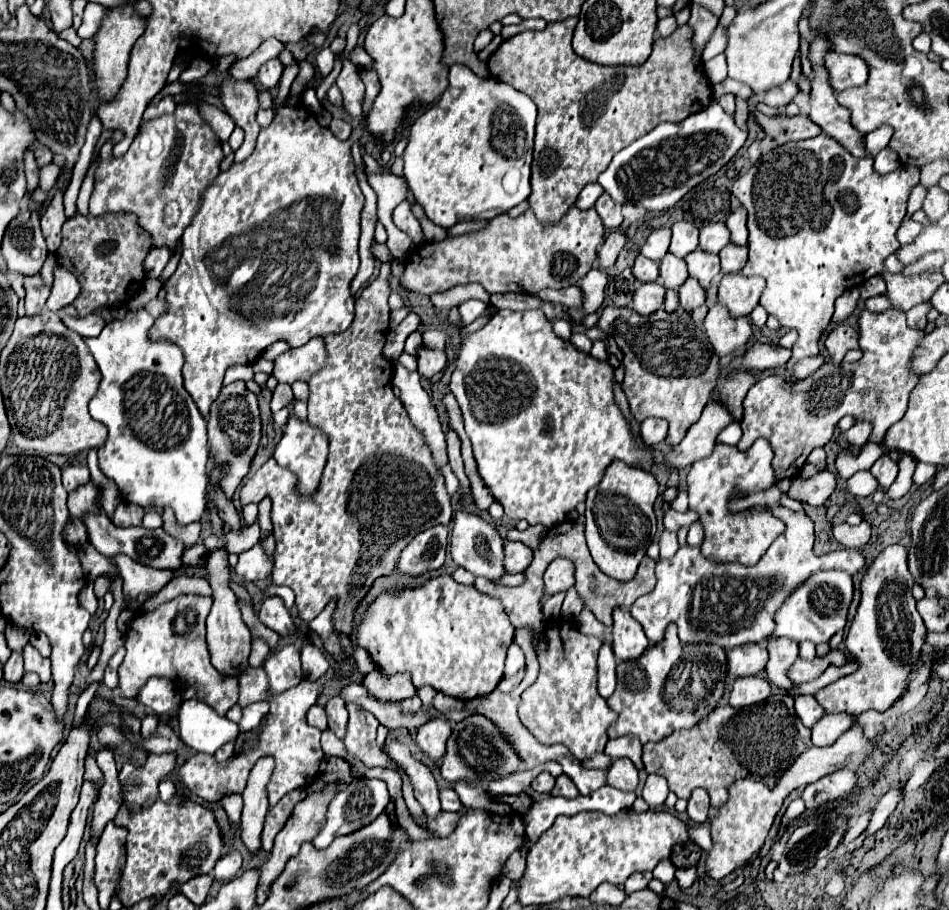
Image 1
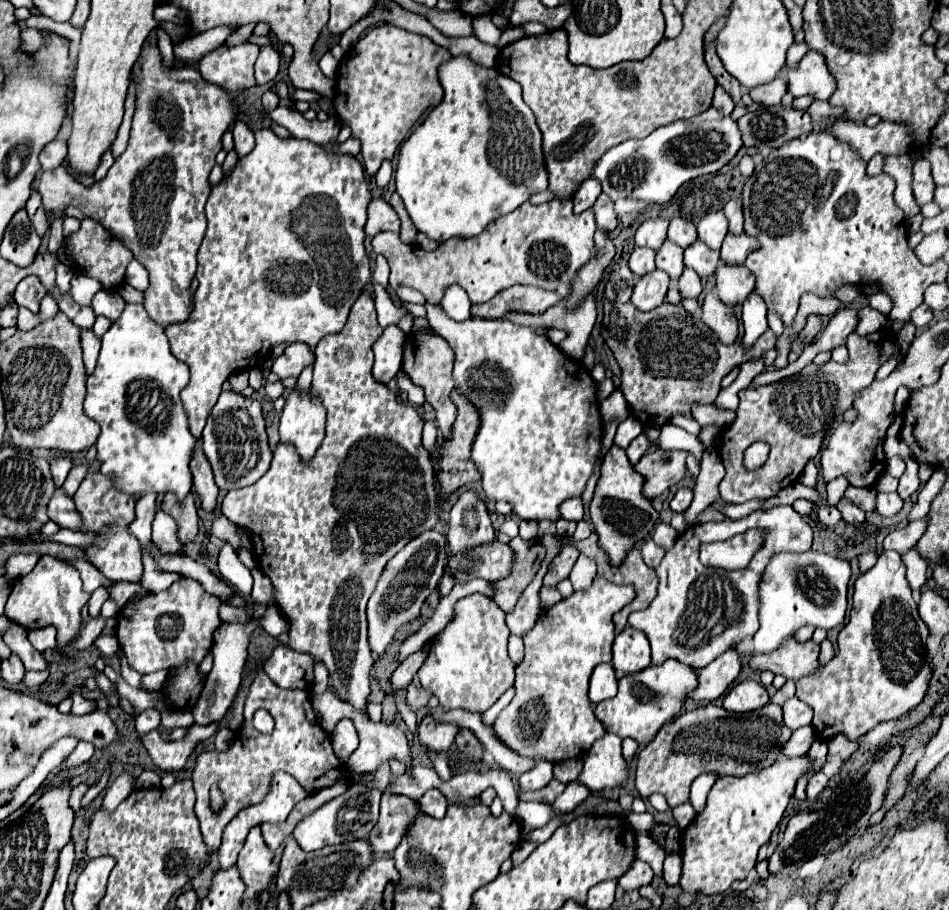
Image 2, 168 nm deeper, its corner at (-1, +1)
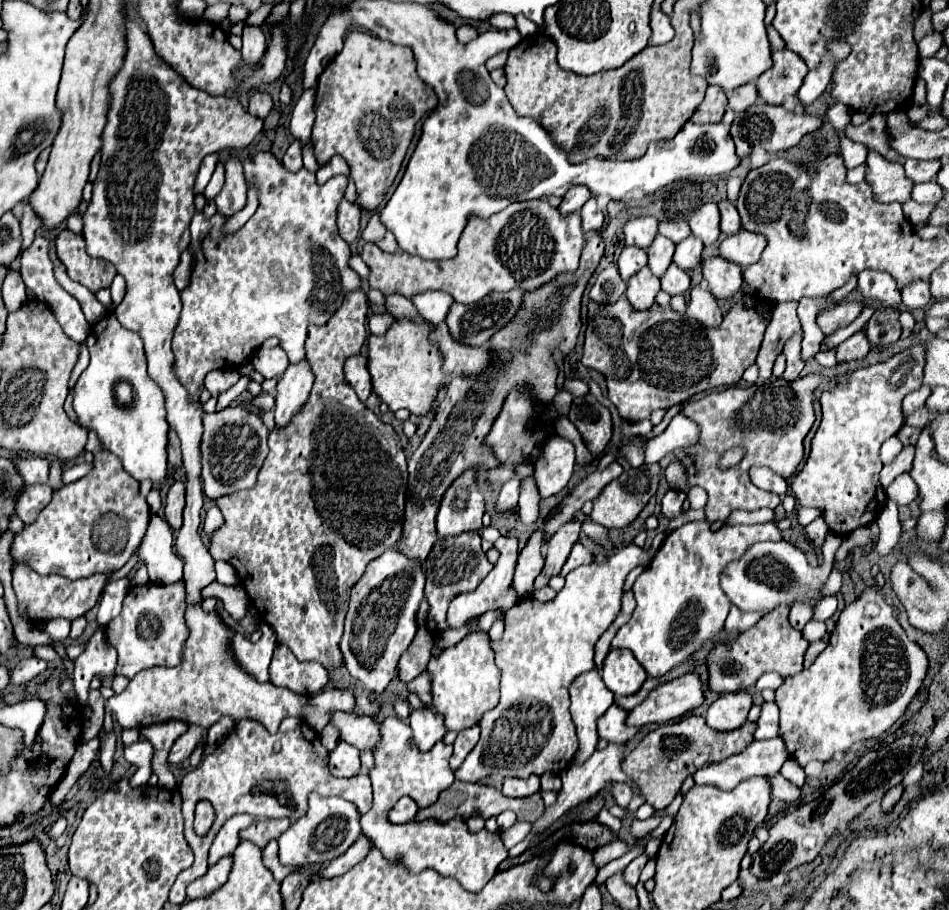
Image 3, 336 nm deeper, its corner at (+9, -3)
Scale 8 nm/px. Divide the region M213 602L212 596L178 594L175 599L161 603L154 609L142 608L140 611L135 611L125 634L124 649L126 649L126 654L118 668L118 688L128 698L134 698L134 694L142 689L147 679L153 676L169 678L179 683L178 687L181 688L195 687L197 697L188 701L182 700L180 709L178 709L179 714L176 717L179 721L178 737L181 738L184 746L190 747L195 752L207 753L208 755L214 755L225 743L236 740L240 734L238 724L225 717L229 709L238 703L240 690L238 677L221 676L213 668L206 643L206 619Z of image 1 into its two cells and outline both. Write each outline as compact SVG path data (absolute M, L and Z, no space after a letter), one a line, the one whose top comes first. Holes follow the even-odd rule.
M178 594L154 609L135 611L125 634L123 662L118 668L118 688L125 697L134 698L150 677L166 677L179 683L178 687L193 686L197 697L221 716L237 705L238 677L221 676L213 668L206 643L206 619L213 606L212 596Z
M200 699L182 700L178 712L178 737L184 746L195 752L214 755L225 743L236 740L240 734L237 723L217 714Z

